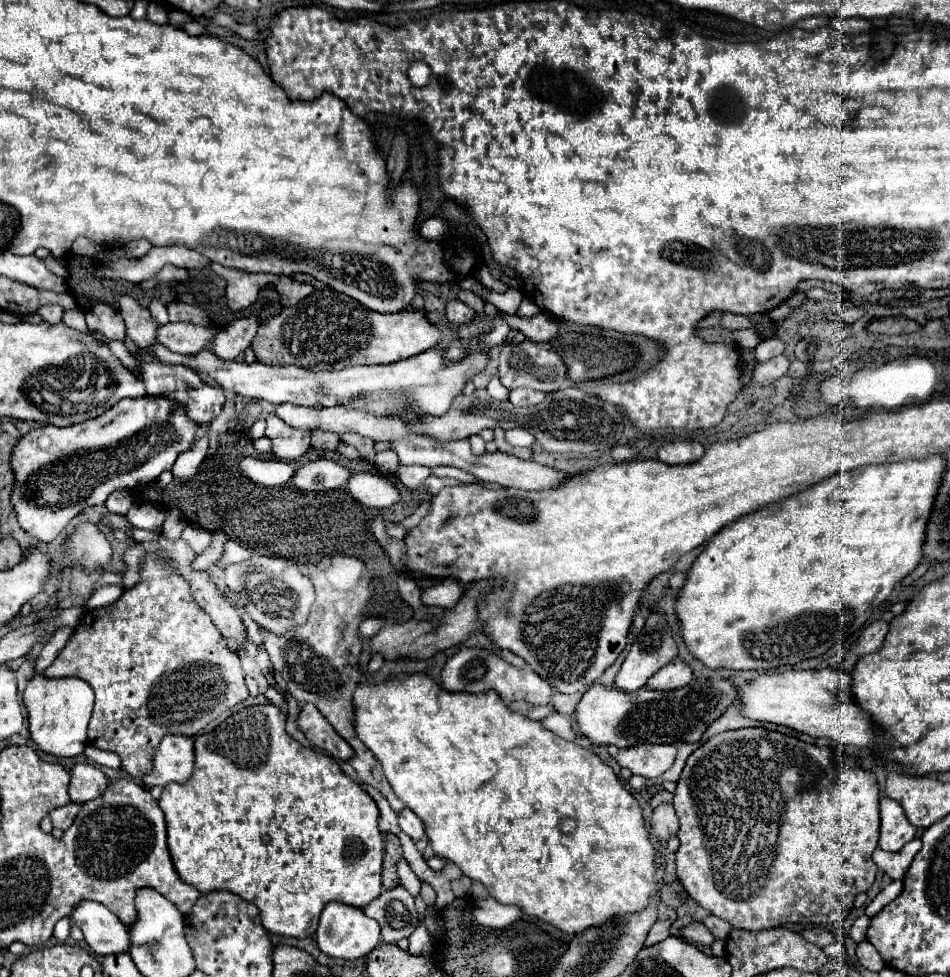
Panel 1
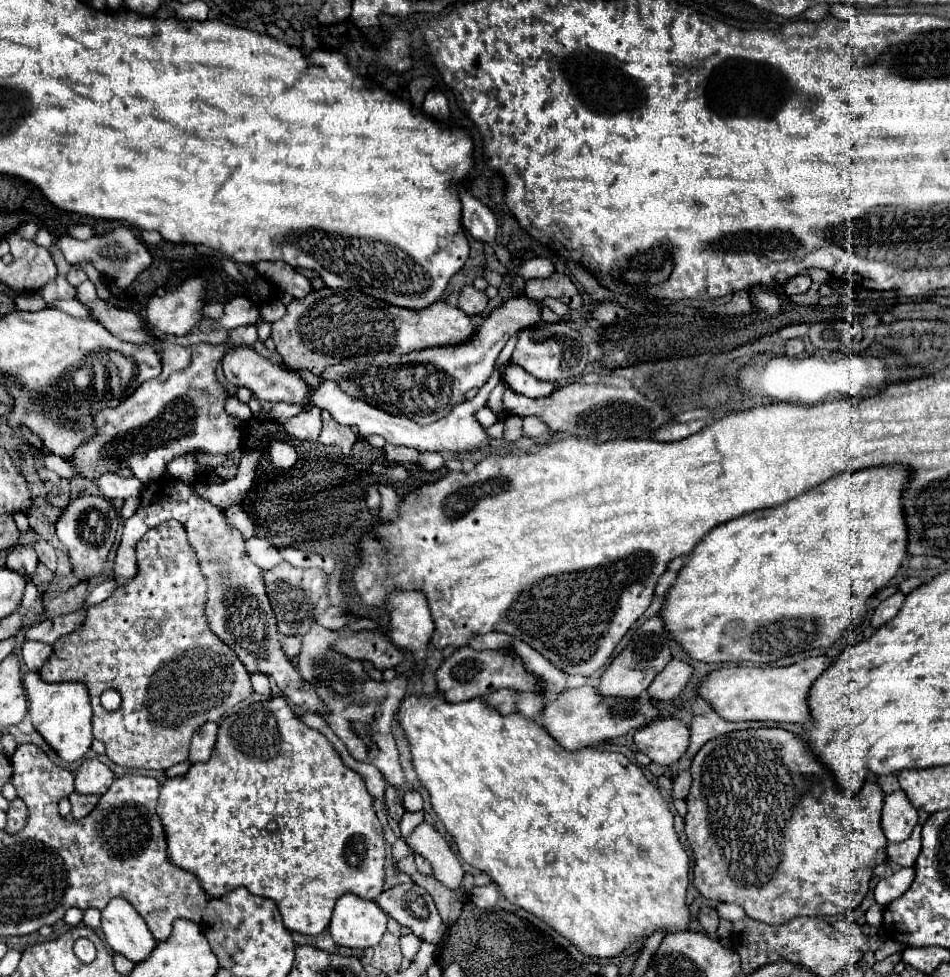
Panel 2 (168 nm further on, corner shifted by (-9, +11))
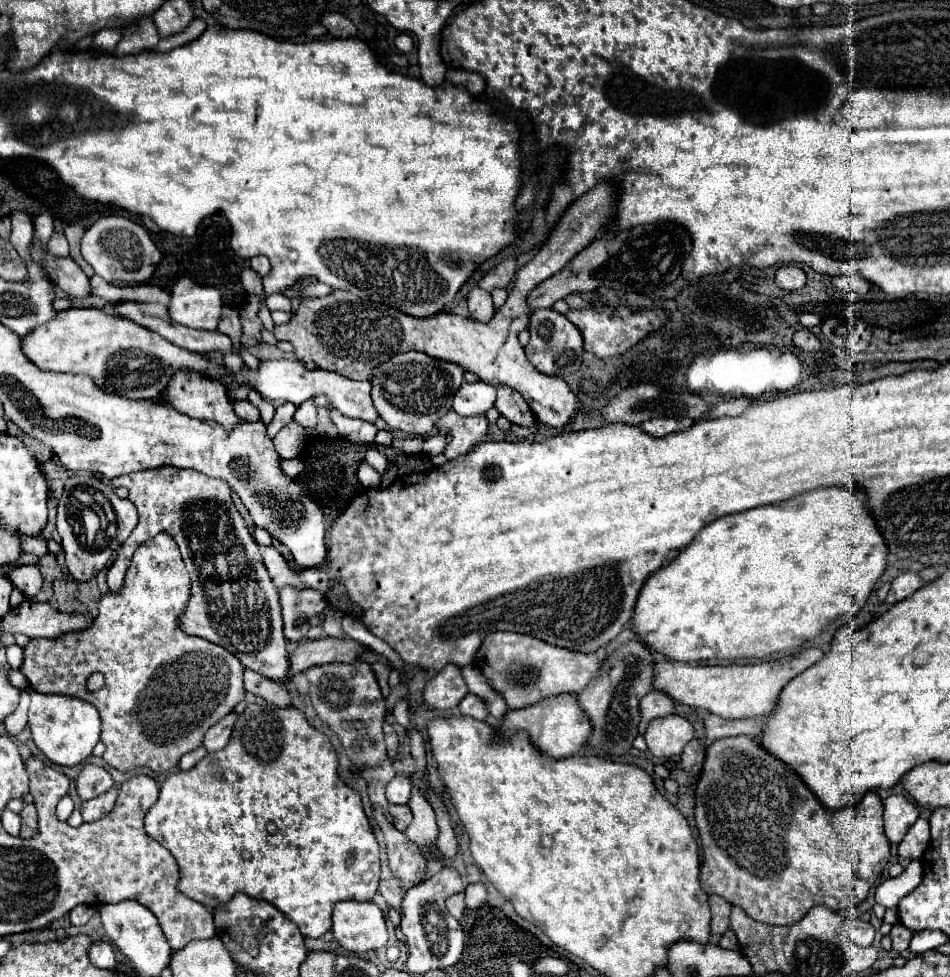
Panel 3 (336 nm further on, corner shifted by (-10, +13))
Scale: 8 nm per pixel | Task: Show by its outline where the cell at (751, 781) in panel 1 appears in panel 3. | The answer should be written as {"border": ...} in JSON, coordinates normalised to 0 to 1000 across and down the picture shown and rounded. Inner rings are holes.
{"border":[[[777,752],[777,754],[764,754],[764,756],[756,756],[752,758],[745,767],[743,767],[743,779],[741,779],[741,787],[739,793],[735,797],[733,803],[733,849],[737,855],[737,863],[739,863],[739,887],[737,887],[737,904],[739,904],[739,912],[743,916],[758,916],[764,922],[768,922],[771,926],[781,928],[792,941],[808,945],[808,947],[836,947],[838,943],[842,943],[857,926],[867,926],[876,932],[886,932],[886,930],[897,930],[901,926],[905,926],[916,908],[920,906],[920,902],[928,896],[935,877],[937,877],[937,863],[931,855],[931,846],[928,846],[928,820],[926,816],[916,810],[907,816],[905,822],[897,824],[897,826],[888,826],[882,830],[869,828],[861,816],[851,808],[851,803],[844,799],[844,795],[832,787],[832,783],[827,783],[825,779],[817,777],[813,771],[808,771],[800,758],[796,754],[787,754],[787,752]]]}

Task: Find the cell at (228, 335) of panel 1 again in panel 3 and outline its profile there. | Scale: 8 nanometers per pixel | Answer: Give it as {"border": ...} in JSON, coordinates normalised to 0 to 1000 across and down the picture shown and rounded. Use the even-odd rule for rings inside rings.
{"border":[[[187,378],[177,394],[175,400],[171,404],[168,410],[175,410],[175,415],[181,415],[185,421],[196,423],[198,427],[204,429],[213,429],[213,431],[227,431],[229,435],[234,435],[238,441],[244,441],[251,433],[255,433],[257,429],[253,429],[246,419],[244,419],[244,410],[240,408],[238,396],[232,390],[223,390],[221,384],[211,382],[211,380],[202,380],[202,378]]]}

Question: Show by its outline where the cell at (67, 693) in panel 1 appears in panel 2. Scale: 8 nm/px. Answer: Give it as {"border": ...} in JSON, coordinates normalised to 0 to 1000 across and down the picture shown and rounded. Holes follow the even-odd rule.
{"border":[[[35,687],[24,691],[24,705],[31,718],[31,734],[37,748],[47,756],[47,760],[66,777],[66,779],[81,779],[85,777],[96,760],[96,720],[92,703],[85,699],[47,699]]]}

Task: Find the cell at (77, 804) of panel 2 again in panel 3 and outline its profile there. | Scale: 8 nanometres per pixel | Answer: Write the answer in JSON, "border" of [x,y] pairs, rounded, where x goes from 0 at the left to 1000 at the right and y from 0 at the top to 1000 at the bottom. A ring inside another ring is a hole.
{"border":[[[116,808],[109,814],[103,814],[103,816],[95,818],[95,820],[88,820],[86,828],[84,828],[88,840],[101,840],[101,838],[109,836],[112,832],[116,832],[116,828],[120,826],[122,814],[124,814],[124,808]]]}

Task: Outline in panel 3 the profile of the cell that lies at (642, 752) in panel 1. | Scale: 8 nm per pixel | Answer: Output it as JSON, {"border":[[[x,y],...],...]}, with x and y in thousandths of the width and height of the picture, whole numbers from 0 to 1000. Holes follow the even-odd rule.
{"border":[[[701,732],[682,740],[678,756],[686,773],[707,775],[716,773],[722,760],[731,756],[731,746],[720,734]]]}

